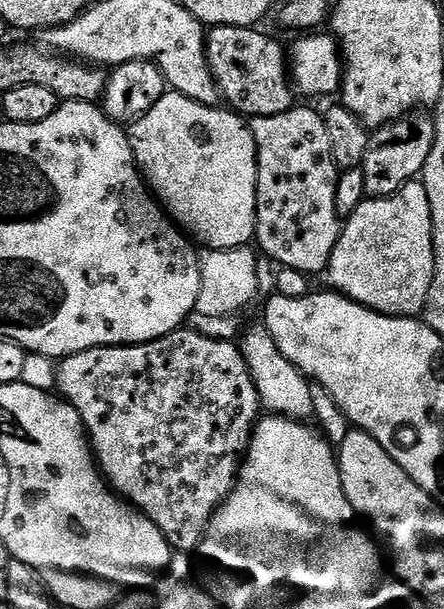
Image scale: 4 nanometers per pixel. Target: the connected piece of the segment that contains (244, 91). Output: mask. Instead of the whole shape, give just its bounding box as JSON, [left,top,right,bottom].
[206,25,293,118]

